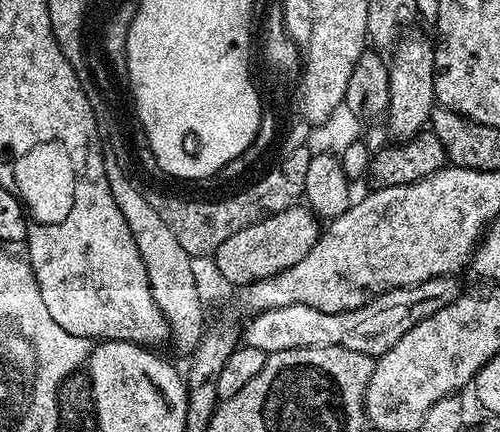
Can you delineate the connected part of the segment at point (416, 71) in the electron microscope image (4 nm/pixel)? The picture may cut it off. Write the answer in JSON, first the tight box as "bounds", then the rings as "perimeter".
{"bounds":[385,35,437,141],"perimeter":[[[404,35],[393,49],[389,60],[389,102],[385,122],[392,141],[411,140],[428,127],[431,112],[437,106],[435,99],[435,50],[432,41],[423,36]]]}

